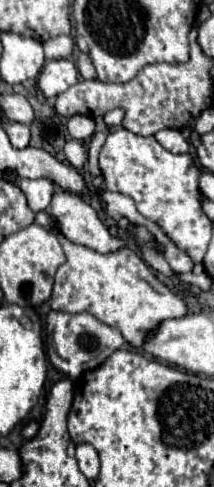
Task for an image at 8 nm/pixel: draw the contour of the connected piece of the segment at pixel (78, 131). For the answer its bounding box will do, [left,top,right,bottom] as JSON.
[68,115,94,139]

